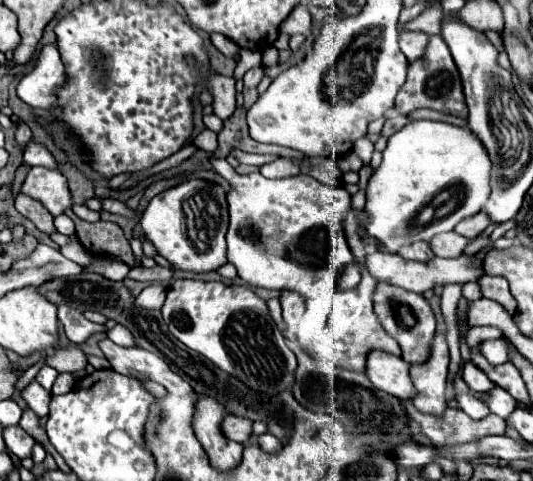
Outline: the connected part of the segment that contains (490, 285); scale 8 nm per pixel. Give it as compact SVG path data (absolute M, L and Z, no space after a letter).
M485 275L483 279L477 281L481 287L481 293L485 299L495 300L500 303L510 316L513 316L517 303L511 295L507 279L503 277L489 277Z

